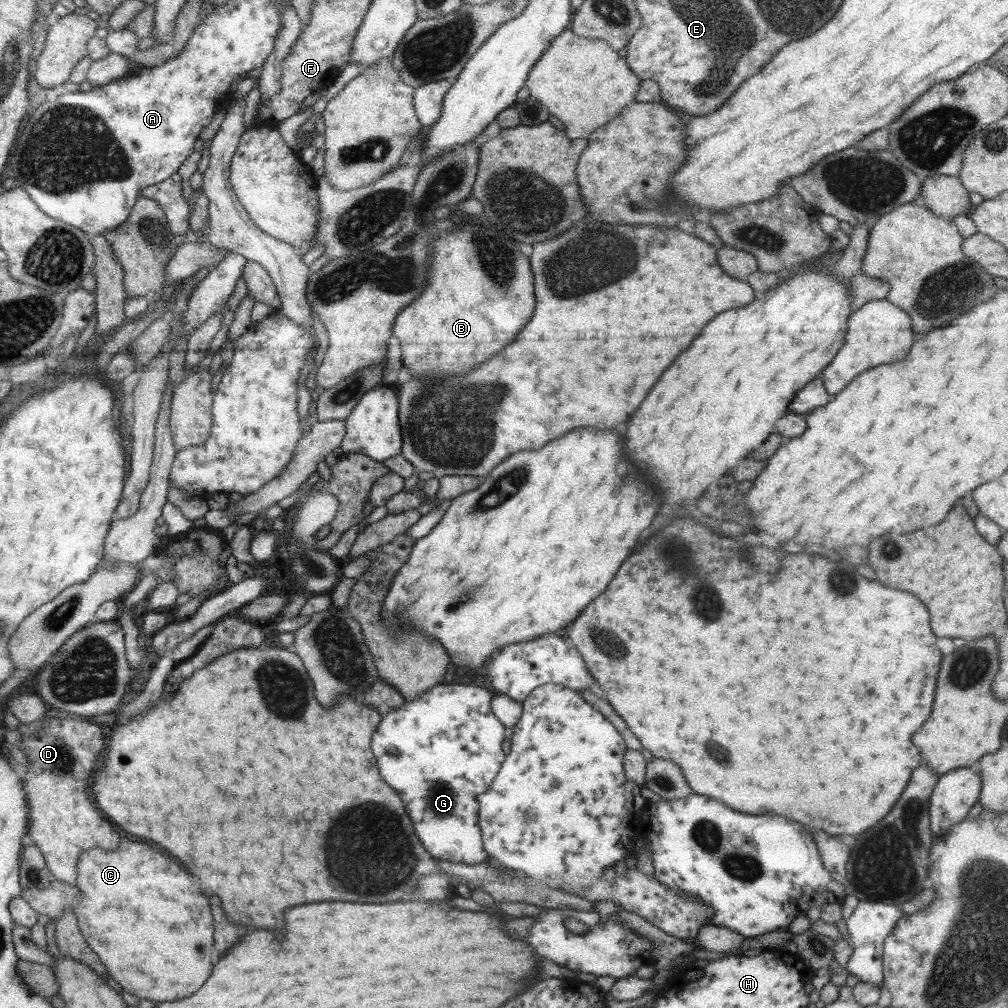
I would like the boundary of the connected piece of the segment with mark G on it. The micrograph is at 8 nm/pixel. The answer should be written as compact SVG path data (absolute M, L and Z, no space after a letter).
M442 682L414 700L405 700L404 704L388 710L371 738L370 746L381 778L401 798L415 833L432 858L456 864L480 864L489 859L481 837L477 796L490 788L507 756L502 750L505 726L494 716L491 707L493 696L488 689L475 684Z

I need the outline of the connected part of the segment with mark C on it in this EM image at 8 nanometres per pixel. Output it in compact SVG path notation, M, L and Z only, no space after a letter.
M122 836L118 850L85 850L79 858L76 876L76 887L81 896L73 902L72 910L77 916L79 929L106 967L107 974L123 990L152 1002L172 1002L192 996L208 980L212 966L218 960L212 946L212 914L208 898L200 894L200 886L194 882L194 876L182 866L154 848L128 842L128 838Z

